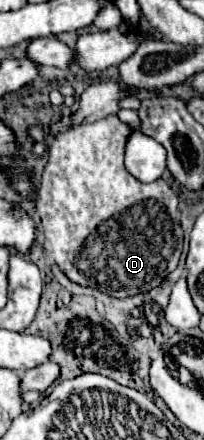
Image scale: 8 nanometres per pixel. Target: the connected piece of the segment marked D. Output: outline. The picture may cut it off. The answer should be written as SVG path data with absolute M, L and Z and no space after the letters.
M117 114L57 132L51 138L49 160L37 194L37 210L49 256L71 282L95 288L113 298L129 298L161 286L177 268L183 250L179 198L163 178L145 184L129 174L125 168L125 144L129 136L131 126L121 122Z

